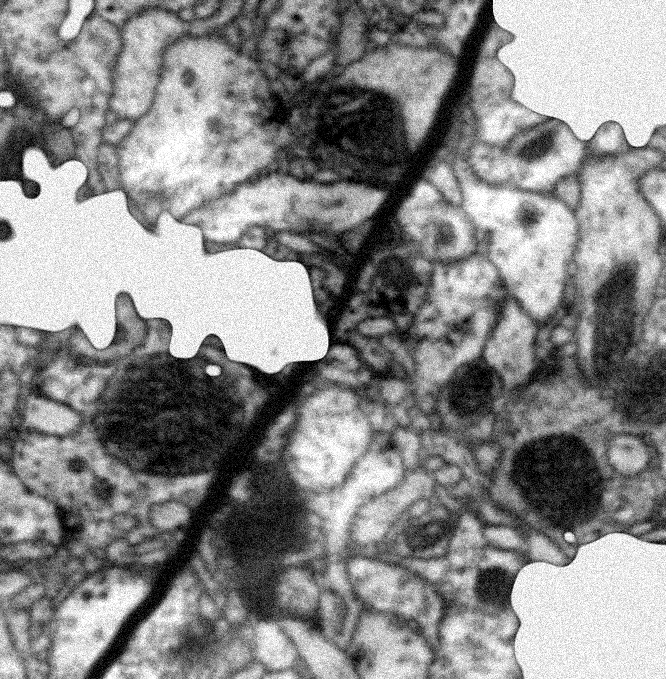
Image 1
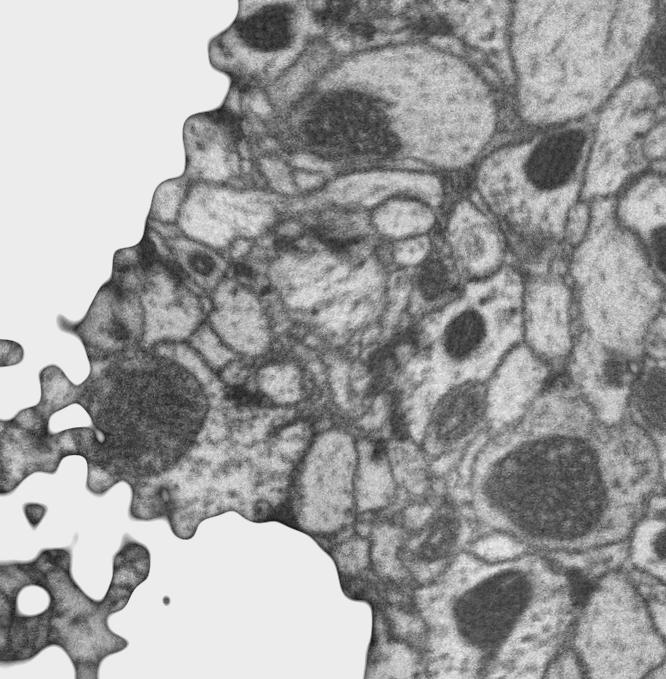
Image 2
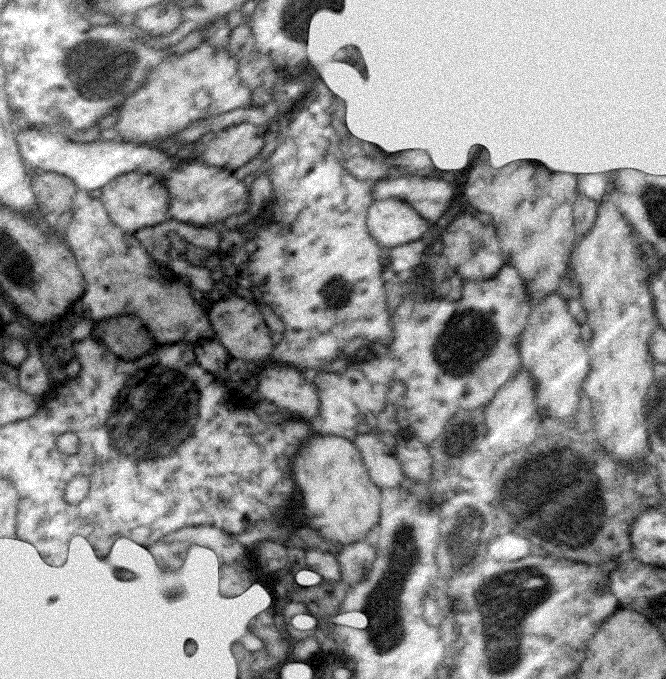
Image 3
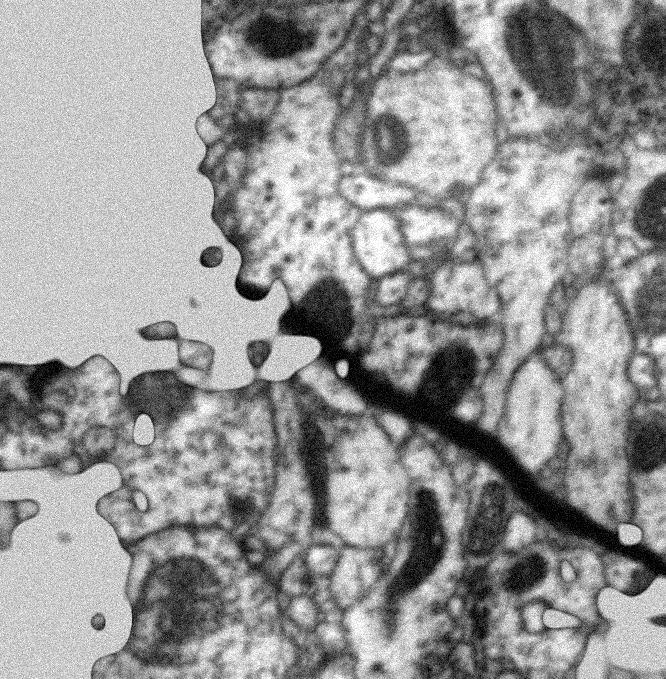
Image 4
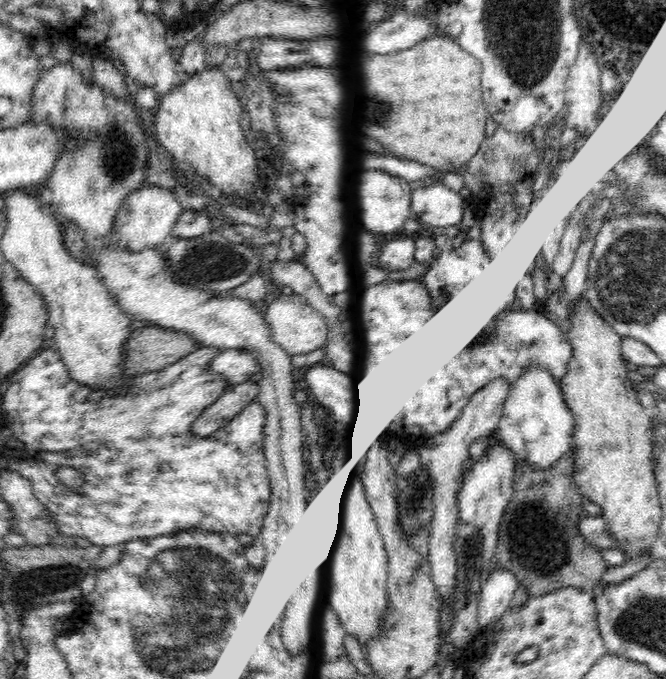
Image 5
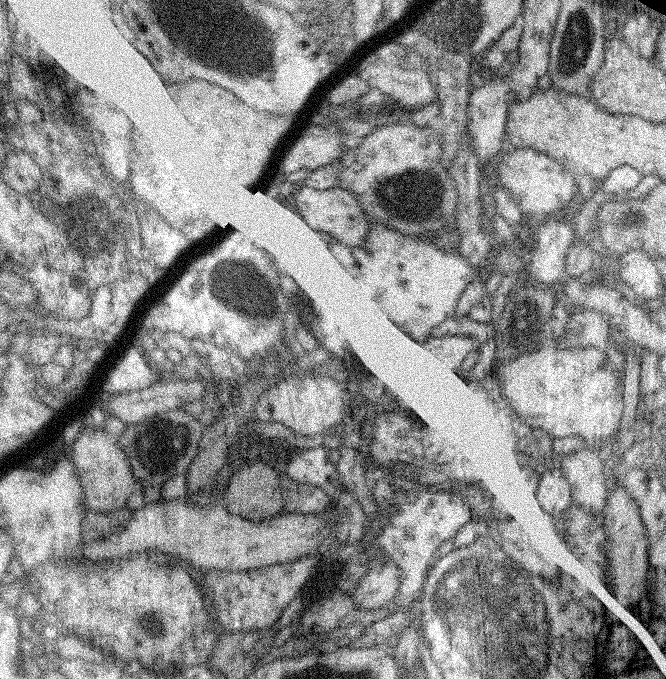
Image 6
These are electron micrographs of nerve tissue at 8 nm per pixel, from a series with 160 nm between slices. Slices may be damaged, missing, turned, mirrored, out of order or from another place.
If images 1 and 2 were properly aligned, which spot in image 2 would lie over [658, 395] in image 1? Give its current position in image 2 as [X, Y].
[664, 396]

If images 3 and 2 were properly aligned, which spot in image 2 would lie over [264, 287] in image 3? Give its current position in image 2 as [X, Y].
[280, 300]

